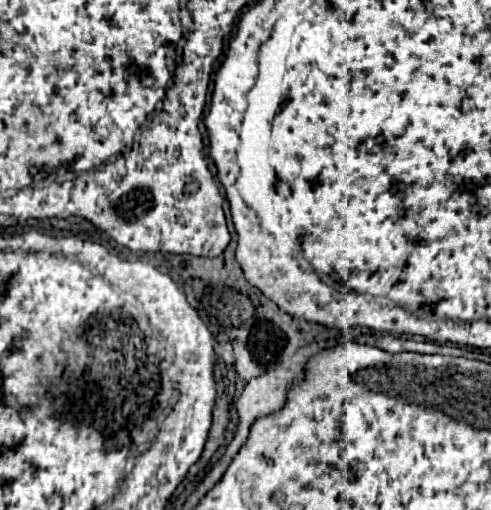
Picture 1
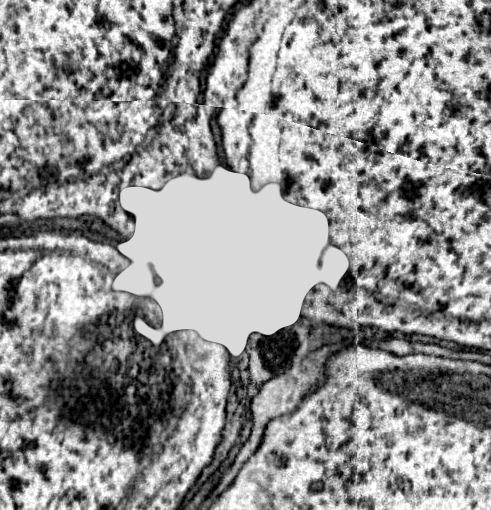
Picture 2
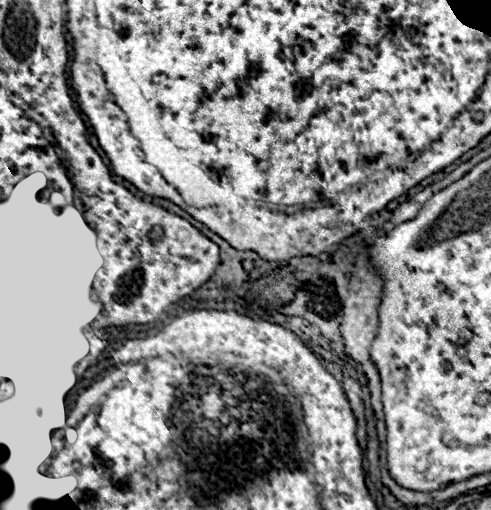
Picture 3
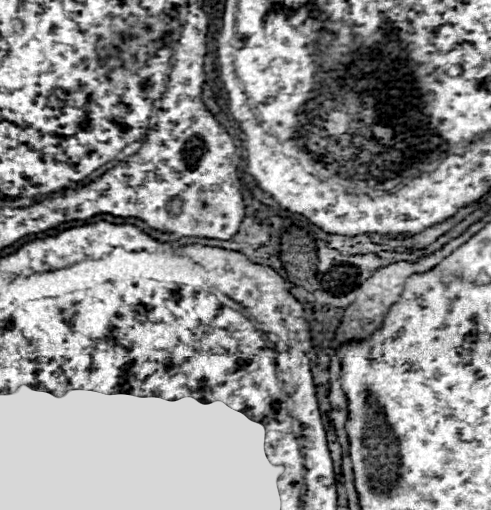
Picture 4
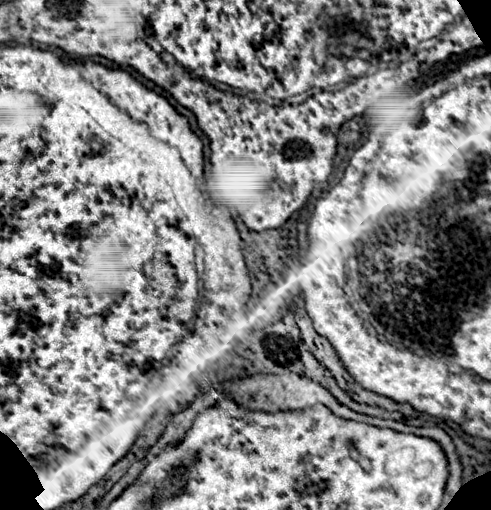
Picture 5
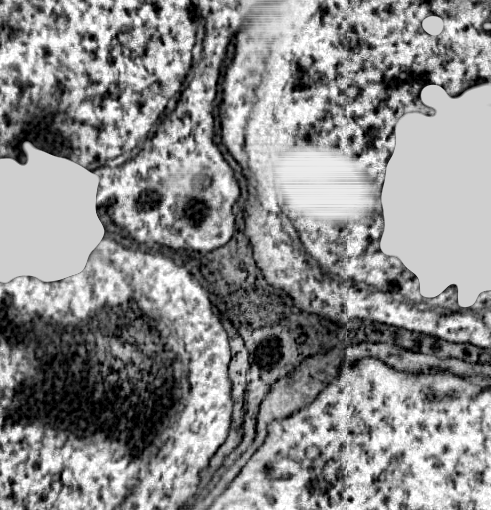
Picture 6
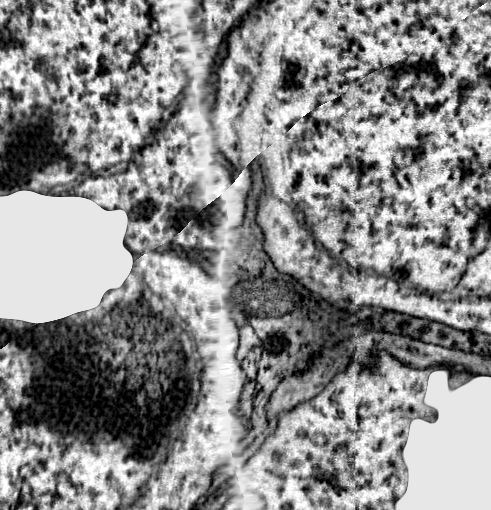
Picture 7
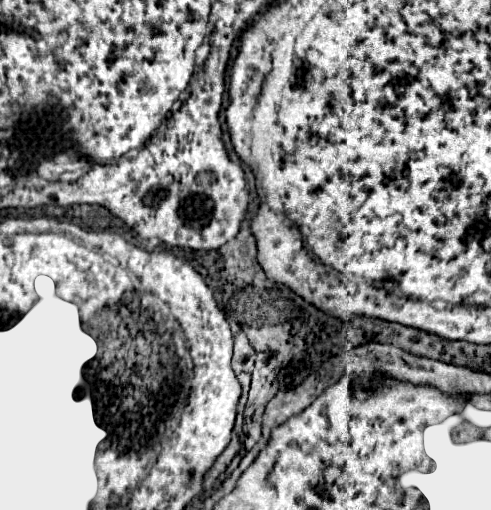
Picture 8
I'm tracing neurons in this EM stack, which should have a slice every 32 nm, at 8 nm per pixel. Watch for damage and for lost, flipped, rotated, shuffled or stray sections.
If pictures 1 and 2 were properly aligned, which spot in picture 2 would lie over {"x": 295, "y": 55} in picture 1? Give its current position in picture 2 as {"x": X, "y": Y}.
{"x": 285, "y": 54}

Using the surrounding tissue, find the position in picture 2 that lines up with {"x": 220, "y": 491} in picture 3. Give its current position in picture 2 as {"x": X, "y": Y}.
{"x": 68, "y": 414}

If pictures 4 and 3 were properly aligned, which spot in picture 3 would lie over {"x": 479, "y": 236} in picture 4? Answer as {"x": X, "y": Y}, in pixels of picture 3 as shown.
{"x": 392, "y": 427}

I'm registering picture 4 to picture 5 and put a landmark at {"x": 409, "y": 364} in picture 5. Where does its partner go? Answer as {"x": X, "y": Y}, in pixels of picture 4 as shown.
{"x": 431, "y": 185}

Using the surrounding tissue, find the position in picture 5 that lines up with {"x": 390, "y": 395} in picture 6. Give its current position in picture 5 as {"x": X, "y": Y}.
{"x": 209, "y": 457}

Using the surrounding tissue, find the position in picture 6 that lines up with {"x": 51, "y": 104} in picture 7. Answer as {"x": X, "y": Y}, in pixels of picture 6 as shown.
{"x": 59, "y": 93}

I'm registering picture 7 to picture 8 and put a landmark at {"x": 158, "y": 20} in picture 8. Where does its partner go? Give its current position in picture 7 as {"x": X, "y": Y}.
{"x": 150, "y": 31}

